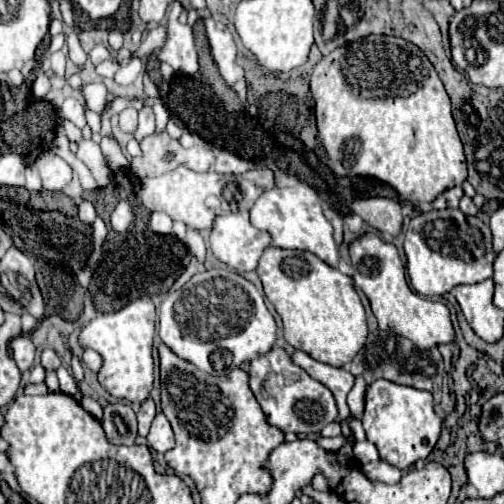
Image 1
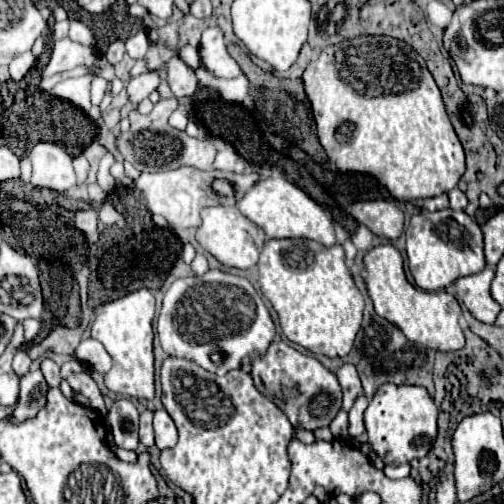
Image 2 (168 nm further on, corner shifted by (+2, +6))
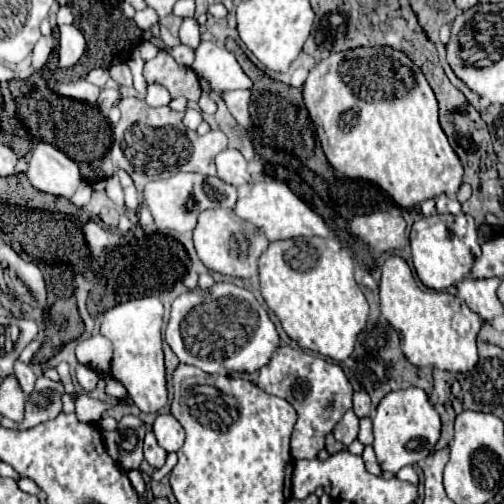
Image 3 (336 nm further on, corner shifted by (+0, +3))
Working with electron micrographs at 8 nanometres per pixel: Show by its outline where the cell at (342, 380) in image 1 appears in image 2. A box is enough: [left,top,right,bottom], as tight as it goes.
[334,363,362,411]

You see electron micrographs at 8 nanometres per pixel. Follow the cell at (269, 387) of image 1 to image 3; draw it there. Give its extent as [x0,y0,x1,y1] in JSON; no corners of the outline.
[258,346,354,460]

